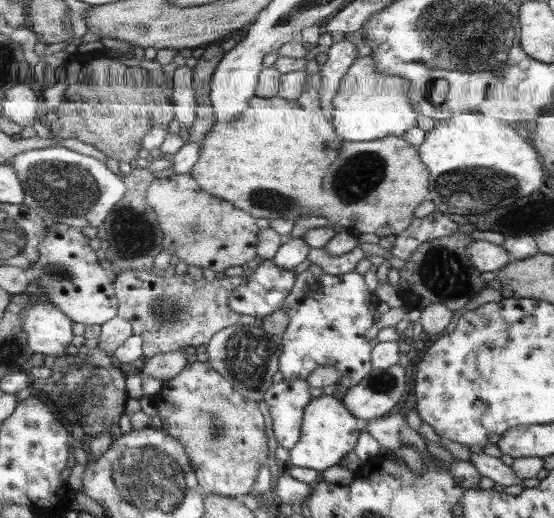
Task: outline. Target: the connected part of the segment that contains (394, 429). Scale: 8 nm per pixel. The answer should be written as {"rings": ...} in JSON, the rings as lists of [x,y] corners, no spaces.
{"rings":[[[400,414],[377,418],[368,422],[362,421],[362,432],[369,433],[373,439],[385,448],[388,453],[402,447],[400,443],[400,428],[404,426],[404,417]]]}

